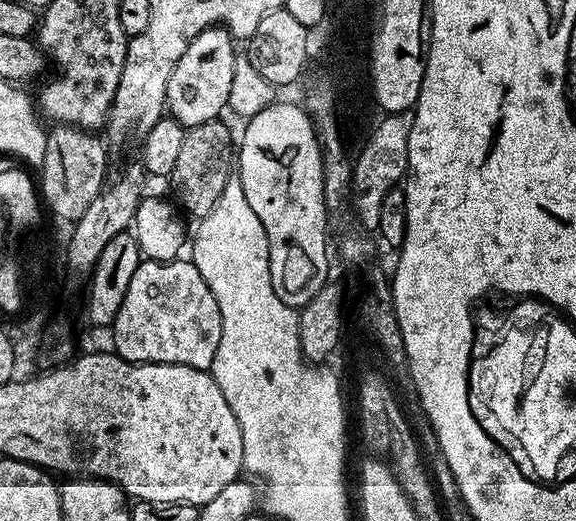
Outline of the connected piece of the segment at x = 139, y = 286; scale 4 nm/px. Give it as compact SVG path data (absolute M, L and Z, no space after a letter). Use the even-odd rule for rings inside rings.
M144 259L130 278L126 299L122 299L122 307L118 307L118 315L111 323L110 332L111 348L127 361L139 365L185 365L208 371L214 363L214 355L218 355L218 343L222 343L222 311L218 311L218 299L214 299L214 291L210 291L206 279L202 279L191 259Z

